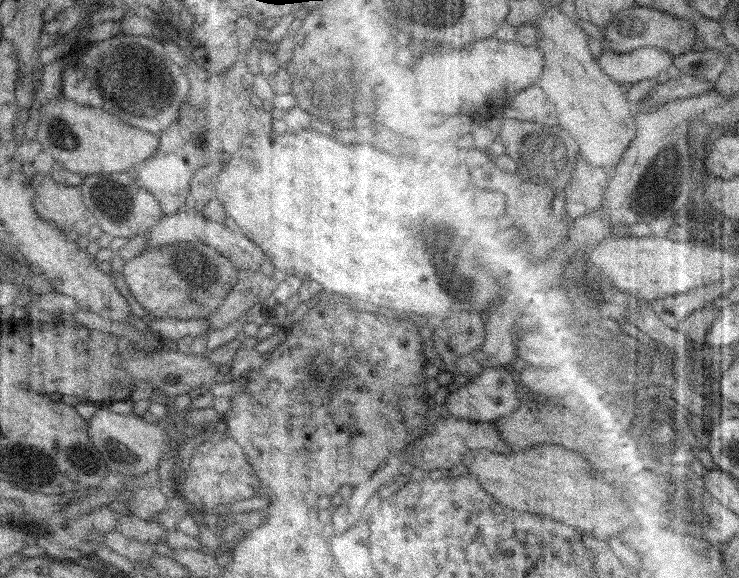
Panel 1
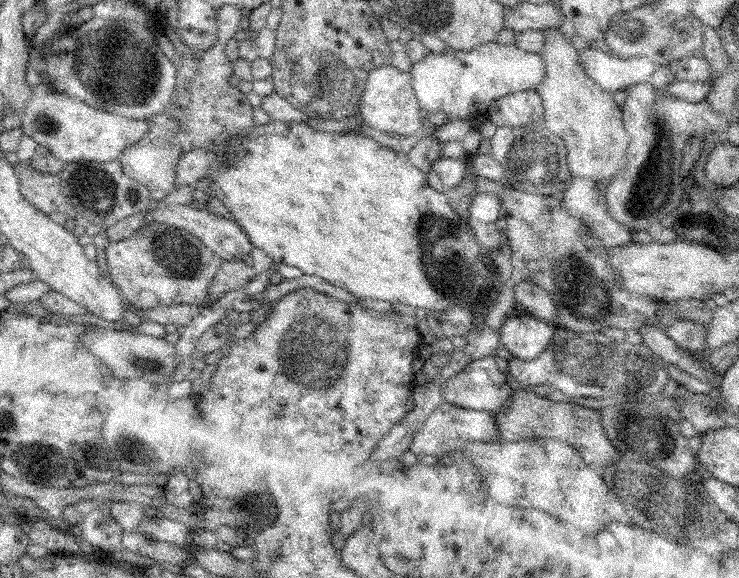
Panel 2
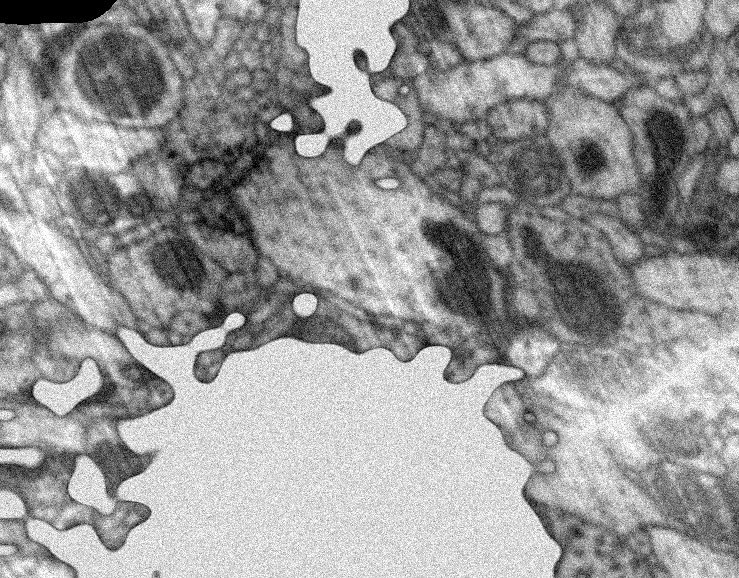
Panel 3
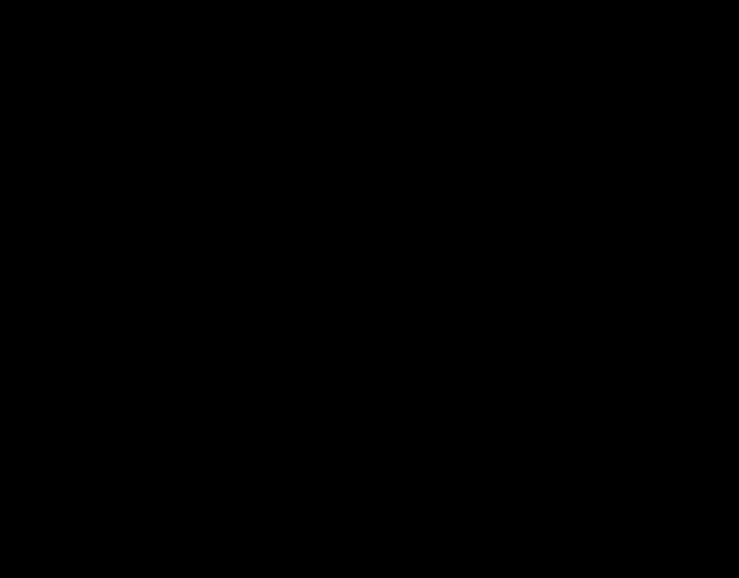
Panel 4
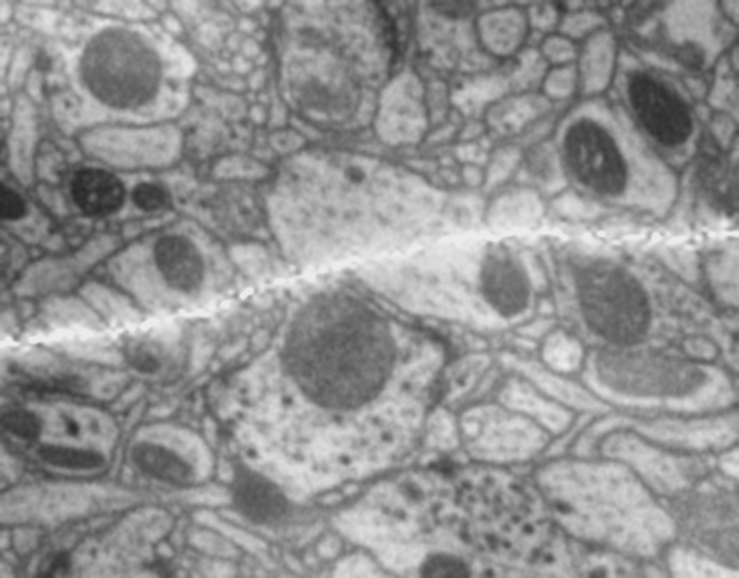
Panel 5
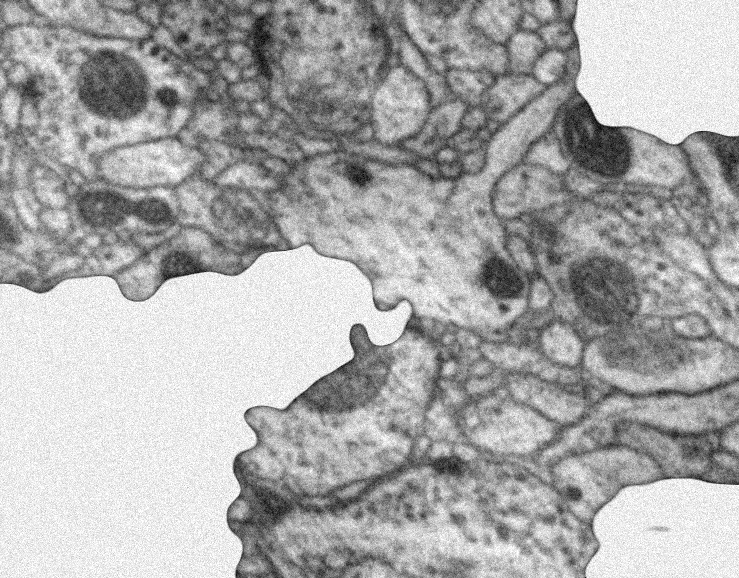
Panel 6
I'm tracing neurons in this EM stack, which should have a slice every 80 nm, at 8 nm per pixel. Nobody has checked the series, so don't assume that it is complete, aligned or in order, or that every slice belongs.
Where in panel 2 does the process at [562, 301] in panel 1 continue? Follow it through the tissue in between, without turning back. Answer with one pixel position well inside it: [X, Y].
[537, 303]

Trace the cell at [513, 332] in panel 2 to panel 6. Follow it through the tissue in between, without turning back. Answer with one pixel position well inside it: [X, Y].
[562, 344]

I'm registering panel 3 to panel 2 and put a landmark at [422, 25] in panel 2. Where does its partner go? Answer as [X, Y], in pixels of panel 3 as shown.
[425, 35]

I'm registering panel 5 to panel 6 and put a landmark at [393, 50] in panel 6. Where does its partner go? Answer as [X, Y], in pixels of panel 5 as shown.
[403, 54]

